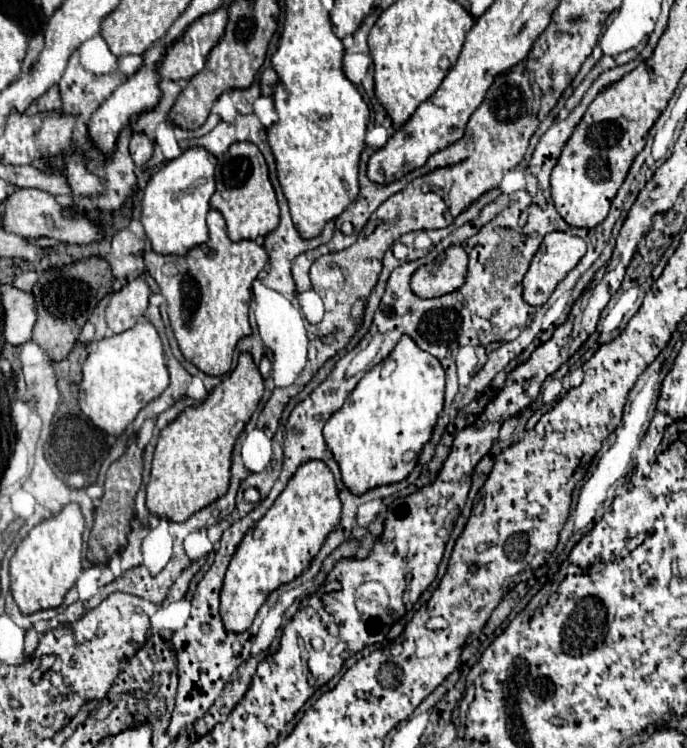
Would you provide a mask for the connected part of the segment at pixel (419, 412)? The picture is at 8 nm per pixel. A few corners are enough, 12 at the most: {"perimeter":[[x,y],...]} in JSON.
{"perimeter":[[406,334],[324,426],[354,494],[404,480],[445,371]]}

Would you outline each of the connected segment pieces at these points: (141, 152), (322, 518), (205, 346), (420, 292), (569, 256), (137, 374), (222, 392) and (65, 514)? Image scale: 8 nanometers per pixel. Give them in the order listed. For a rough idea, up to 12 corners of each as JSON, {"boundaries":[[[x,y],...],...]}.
{"boundaries":[[[144,132],[130,138],[130,154],[138,166],[152,156],[152,140]],[[304,462],[244,534],[220,592],[230,632],[306,570],[342,504]],[[210,208],[208,242],[144,252],[186,360],[210,376],[250,334],[268,264]],[[450,246],[434,262],[420,266],[412,292],[434,298],[462,286],[466,250]],[[570,232],[544,236],[524,276],[524,300],[542,306],[586,254]],[[146,318],[96,340],[80,408],[120,436],[168,388]],[[248,352],[162,428],[146,506],[184,522],[226,492],[264,380]],[[76,502],[36,524],[10,560],[22,614],[62,604],[82,572]]]}

